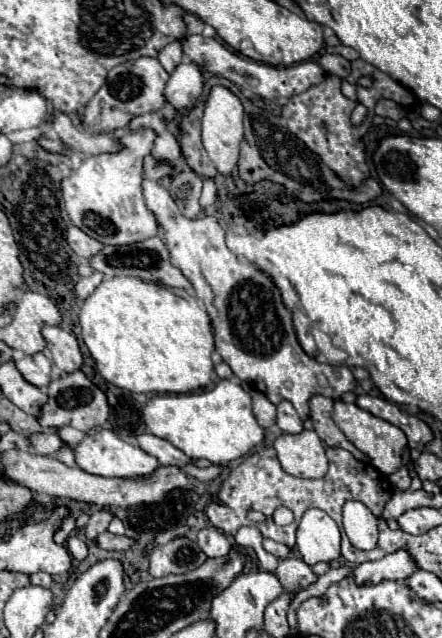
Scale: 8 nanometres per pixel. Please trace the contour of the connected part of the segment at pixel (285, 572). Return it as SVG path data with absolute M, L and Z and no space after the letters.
M296 557L282 559L278 563L274 575L278 577L278 581L282 583L284 589L294 589L294 591L300 591L304 585L316 581L312 567L306 565L302 559L296 559Z

